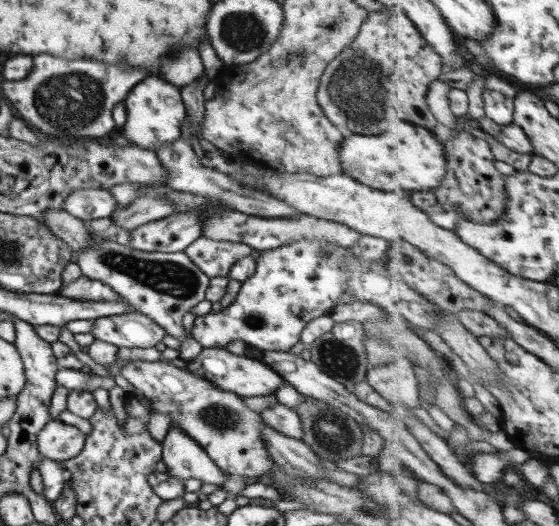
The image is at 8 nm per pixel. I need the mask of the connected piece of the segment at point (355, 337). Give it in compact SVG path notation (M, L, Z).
M345 321L343 323L335 322L334 328L328 333L324 333L320 339L316 339L314 343L308 347L311 352L311 361L318 365L321 371L332 377L345 387L354 387L360 382L366 381L367 370L367 354L363 345L363 336L368 328L359 323L359 321Z

